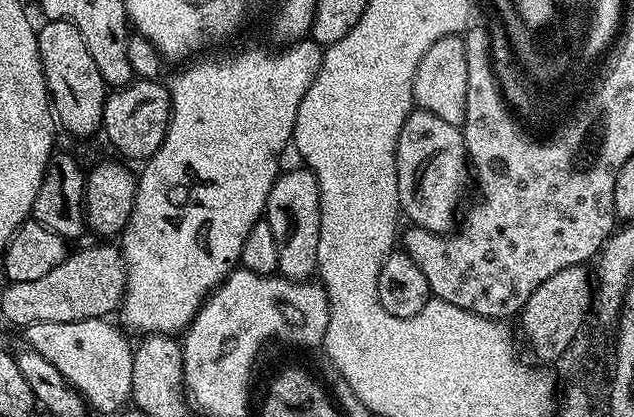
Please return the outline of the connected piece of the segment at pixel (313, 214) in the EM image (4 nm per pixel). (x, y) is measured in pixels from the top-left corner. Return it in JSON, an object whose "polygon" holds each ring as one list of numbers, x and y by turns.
{"polygon":[[298,165,292,171,284,170,269,189,265,218,277,244,278,274,284,279,307,281,316,274,317,241,321,237,319,212,319,182,314,171]]}

